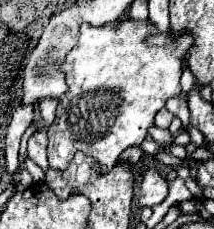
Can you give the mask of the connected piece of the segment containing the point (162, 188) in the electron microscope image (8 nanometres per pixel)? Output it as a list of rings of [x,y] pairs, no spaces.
[[[147,168],[143,172],[143,182],[139,188],[139,204],[151,208],[163,202],[165,196],[167,196],[167,180],[155,168]]]

